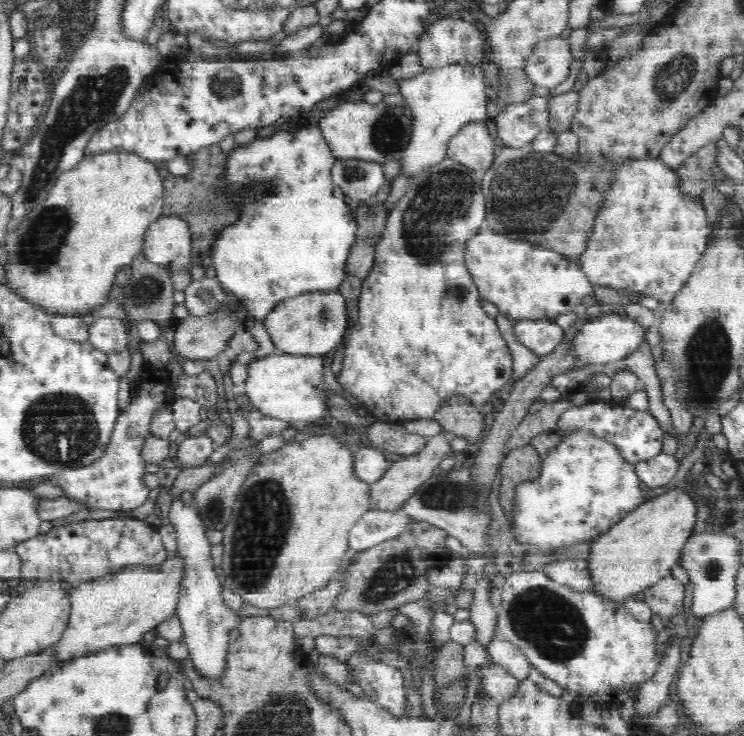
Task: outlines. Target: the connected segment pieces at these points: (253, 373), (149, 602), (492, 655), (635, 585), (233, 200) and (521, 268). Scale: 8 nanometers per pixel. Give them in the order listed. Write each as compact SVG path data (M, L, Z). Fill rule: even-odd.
M274 352L249 363L246 378L246 395L250 404L264 416L290 422L312 422L326 420L328 394L324 379L324 360L322 355L300 356Z
M176 550L174 555L167 555L166 562L160 567L124 567L115 575L73 586L68 594L71 607L68 626L61 640L53 648L53 661L49 670L54 670L56 666L62 666L72 659L79 659L81 656L103 651L111 646L138 643L147 632L155 630L168 616L176 613L182 568L183 560Z
M498 634L486 646L490 662L502 665L506 670L521 681L526 679L530 668L533 666L528 662L526 655L514 644L502 641Z
M682 488L637 505L591 544L587 561L592 592L623 604L625 598L641 597L644 589L670 575L694 528L696 512L697 504Z
M315 125L290 131L280 128L269 137L237 144L228 155L224 183L230 206L238 211L238 220L223 227L218 240L212 244L211 264L221 286L241 300L249 316L264 320L278 302L308 292L331 291L346 278L347 258L358 238L359 221L352 209L346 206L346 199L336 202L337 198L332 193L334 184L331 170L337 160L322 129ZM254 181L274 181L274 190L270 192L272 196L268 196L268 200L250 199L244 195L244 191L236 191L236 188L244 188L244 185Z
M485 225L469 237L465 260L481 298L495 304L502 315L515 320L552 321L554 317L572 311L581 304L583 297L593 295L593 284L581 266L566 255L524 240L508 238Z

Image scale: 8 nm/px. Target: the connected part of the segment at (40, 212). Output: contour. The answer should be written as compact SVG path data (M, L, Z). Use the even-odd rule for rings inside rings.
M111 151L101 155L85 157L72 170L63 172L56 180L56 184L49 190L48 196L45 197L40 204L33 205L29 210L27 217L21 221L12 221L9 225L11 231L7 233L6 244L3 245L6 258L8 258L8 266L6 266L6 278L10 282L10 286L16 290L16 294L30 300L32 304L42 306L46 313L54 314L61 312L68 315L68 312L92 312L96 308L100 308L102 304L108 302L108 294L114 286L116 280L116 272L122 266L130 265L136 256L141 254L144 236L147 234L148 226L155 220L158 220L163 212L163 192L166 186L163 184L163 179L159 174L159 170L152 161L140 159L140 157L125 151Z

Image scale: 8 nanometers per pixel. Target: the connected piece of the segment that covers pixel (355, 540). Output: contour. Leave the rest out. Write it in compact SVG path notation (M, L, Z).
M369 509L350 529L349 552L360 552L382 541L400 536L402 531L408 529L407 524L410 521L412 521L410 515L402 509L392 512Z

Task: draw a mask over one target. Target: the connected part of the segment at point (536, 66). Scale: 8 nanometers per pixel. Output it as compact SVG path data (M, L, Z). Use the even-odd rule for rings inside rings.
M547 37L534 45L526 59L525 73L533 85L552 89L565 82L572 63L568 39Z

